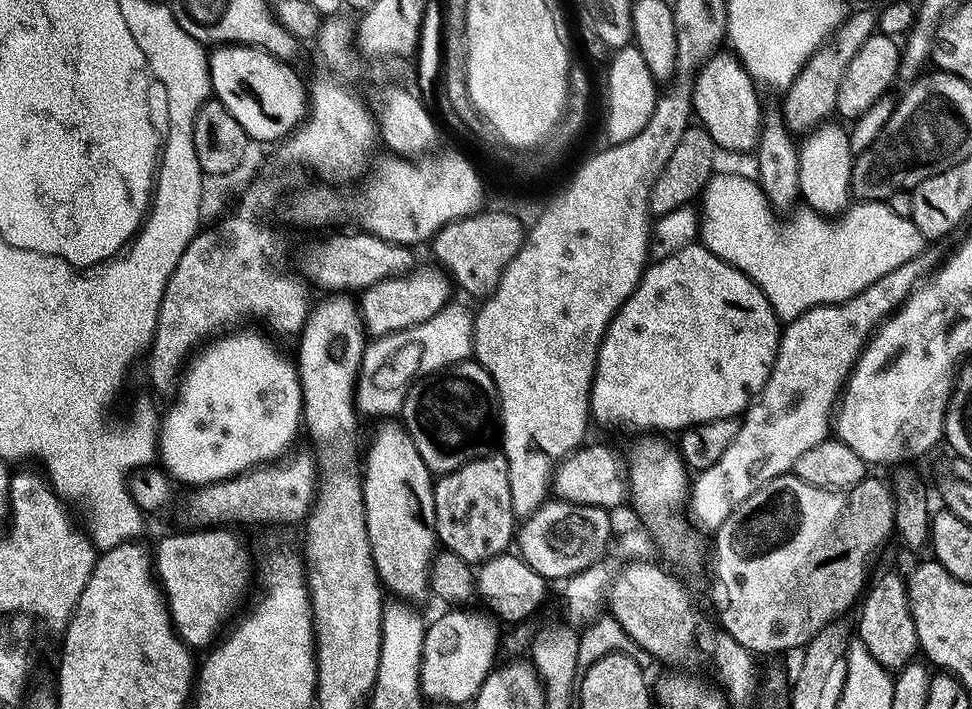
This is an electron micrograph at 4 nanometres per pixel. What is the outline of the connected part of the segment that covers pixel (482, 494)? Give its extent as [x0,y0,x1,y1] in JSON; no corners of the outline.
[433,451,518,566]

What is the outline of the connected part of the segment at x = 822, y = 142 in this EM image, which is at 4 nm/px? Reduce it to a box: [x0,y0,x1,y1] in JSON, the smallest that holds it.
[798,122,854,218]

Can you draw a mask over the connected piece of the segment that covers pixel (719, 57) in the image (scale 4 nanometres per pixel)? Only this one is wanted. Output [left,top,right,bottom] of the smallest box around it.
[692,50,763,153]

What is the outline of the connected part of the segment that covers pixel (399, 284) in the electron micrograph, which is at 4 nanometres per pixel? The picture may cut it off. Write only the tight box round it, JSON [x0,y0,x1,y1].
[359,267,454,338]

